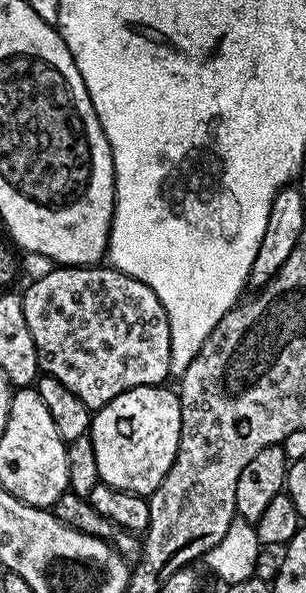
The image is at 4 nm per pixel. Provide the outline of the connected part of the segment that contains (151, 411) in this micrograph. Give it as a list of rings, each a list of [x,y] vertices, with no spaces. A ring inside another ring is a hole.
[[[167,385],[139,386],[114,396],[110,404],[95,411],[92,416],[90,437],[94,444],[94,457],[98,459],[98,476],[105,486],[125,490],[128,494],[151,496],[162,484],[174,456],[180,450],[180,400],[175,389],[167,390]]]

